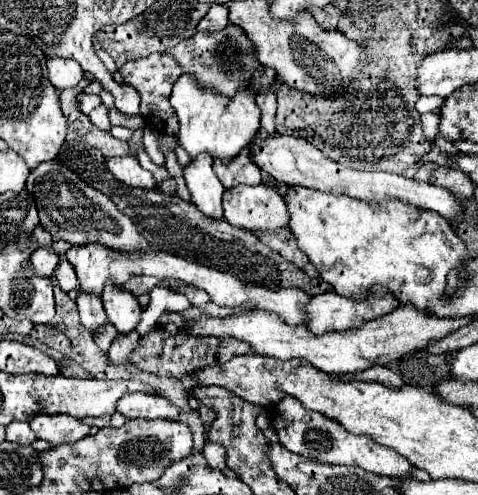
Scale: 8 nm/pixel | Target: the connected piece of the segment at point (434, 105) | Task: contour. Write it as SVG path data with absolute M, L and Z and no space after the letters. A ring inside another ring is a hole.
M419 97L415 103L415 109L419 109L419 113L429 113L429 111L439 109L443 101L445 99L439 99L439 97Z

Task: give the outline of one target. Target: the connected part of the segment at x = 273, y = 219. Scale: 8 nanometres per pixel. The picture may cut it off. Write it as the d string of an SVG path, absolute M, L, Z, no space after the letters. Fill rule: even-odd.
M241 185L223 195L225 221L249 233L277 233L289 225L285 199L267 185Z

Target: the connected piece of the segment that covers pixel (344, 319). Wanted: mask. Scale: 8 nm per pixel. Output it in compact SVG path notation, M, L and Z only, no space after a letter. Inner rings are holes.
M327 291L311 297L305 305L307 321L303 325L315 333L357 329L367 321L395 311L397 307L399 303L387 299L387 295L375 295L375 299L367 299L367 303L355 303L335 291Z

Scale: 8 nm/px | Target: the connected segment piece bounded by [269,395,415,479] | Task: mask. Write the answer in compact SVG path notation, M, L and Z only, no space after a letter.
M285 395L283 399L279 399L271 409L271 423L279 435L279 441L285 449L309 457L313 461L319 463L331 463L331 465L355 465L361 467L369 473L375 475L385 475L385 477L411 477L413 473L413 465L409 463L409 459L405 459L403 455L399 455L395 449L389 449L385 445L379 445L377 441L373 441L369 435L353 435L349 433L341 423L337 423L335 419L329 419L323 413L315 413L305 409L295 397Z

